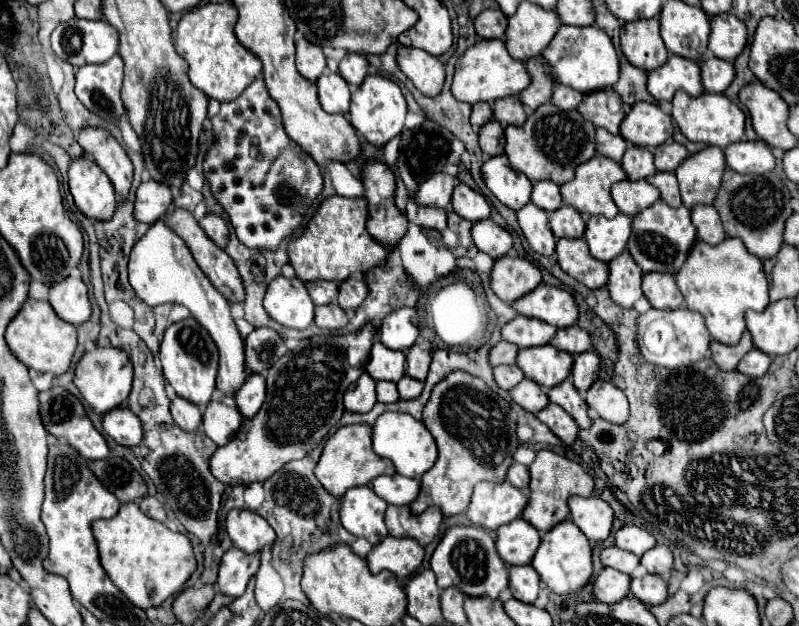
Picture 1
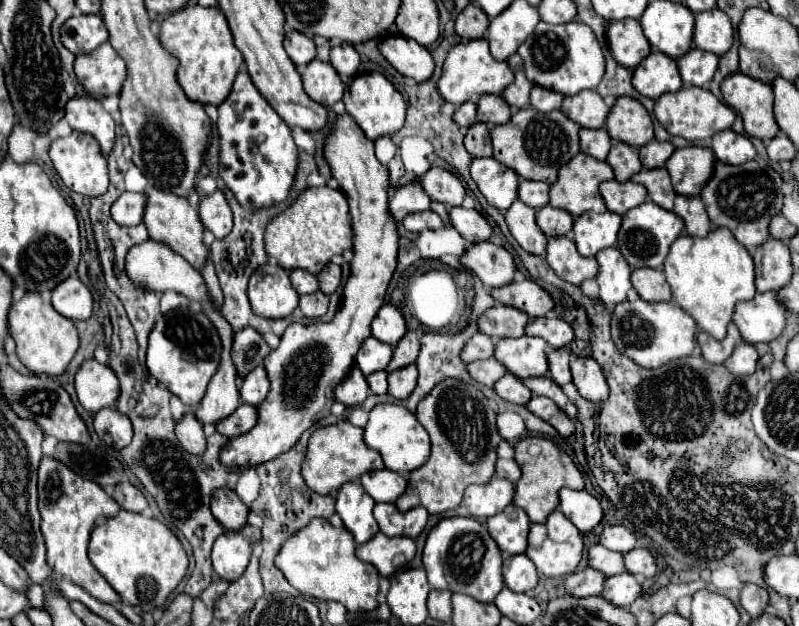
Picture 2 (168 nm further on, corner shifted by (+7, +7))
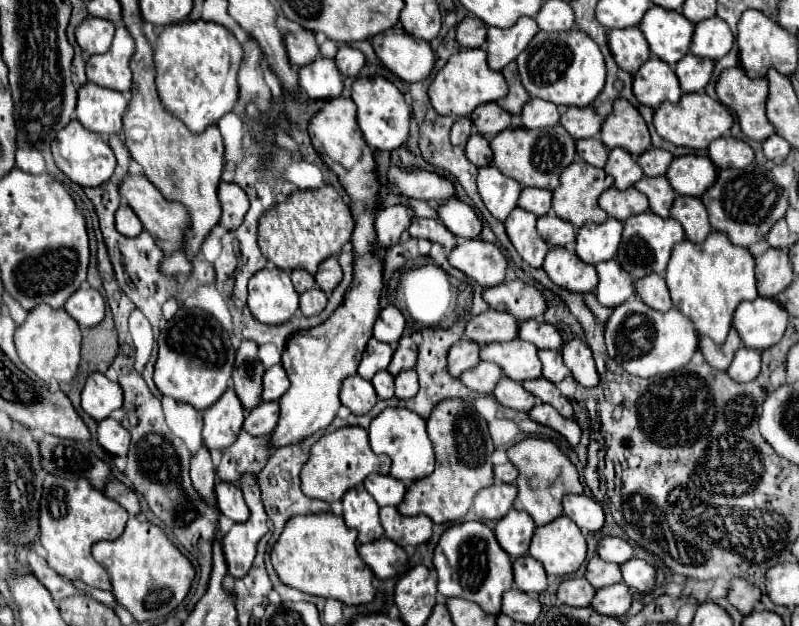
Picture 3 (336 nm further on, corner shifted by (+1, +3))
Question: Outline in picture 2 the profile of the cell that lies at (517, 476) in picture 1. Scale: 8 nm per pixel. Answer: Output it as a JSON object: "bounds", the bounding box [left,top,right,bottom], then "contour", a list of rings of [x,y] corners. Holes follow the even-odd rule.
{"bounds":[495,460,521,484],"contour":[[[497,460],[495,474],[499,478],[505,478],[505,480],[509,480],[509,482],[515,484],[519,480],[519,476],[521,476],[521,468],[517,466],[515,460]]]}

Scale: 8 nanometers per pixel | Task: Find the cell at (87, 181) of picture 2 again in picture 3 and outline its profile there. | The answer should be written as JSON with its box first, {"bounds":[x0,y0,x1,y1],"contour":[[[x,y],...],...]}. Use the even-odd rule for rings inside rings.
{"bounds":[51,120,115,188],"contour":[[[77,120],[69,122],[59,134],[57,140],[51,144],[51,152],[55,158],[57,168],[75,184],[83,186],[83,188],[95,188],[95,186],[103,186],[103,182],[107,182],[107,178],[111,178],[113,170],[115,170],[115,156],[107,144],[107,140],[99,134],[87,132]]]}

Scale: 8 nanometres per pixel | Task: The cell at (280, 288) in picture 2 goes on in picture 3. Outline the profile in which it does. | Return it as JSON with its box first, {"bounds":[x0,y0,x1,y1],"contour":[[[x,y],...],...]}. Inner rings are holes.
{"bounds":[247,268,299,324],"contour":[[[263,268],[249,280],[247,304],[259,322],[283,324],[299,310],[299,294],[291,284],[289,272]]]}

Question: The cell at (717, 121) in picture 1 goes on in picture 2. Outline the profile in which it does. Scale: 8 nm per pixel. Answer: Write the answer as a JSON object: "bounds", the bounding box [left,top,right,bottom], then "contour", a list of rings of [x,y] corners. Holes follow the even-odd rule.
{"bounds":[653,86,737,142],"contour":[[[685,86],[679,92],[663,94],[661,98],[655,100],[655,110],[653,112],[655,112],[655,118],[661,122],[661,126],[669,134],[681,136],[681,138],[691,140],[691,142],[711,138],[715,132],[731,128],[731,124],[737,116],[725,102],[715,98],[709,90],[697,88],[697,86]]]}

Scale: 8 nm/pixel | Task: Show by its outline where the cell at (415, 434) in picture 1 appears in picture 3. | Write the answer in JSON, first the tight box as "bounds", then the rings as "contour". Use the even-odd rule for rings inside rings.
{"bounds":[369,408,435,482],"contour":[[[385,408],[369,426],[369,442],[375,454],[387,454],[391,458],[391,476],[413,482],[425,478],[435,468],[435,450],[425,430],[425,420],[407,408]]]}

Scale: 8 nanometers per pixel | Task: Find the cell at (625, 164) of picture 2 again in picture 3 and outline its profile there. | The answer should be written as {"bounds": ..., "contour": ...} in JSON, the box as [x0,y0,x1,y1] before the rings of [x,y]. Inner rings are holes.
{"bounds":[605,148,643,190],"contour":[[[613,148],[609,152],[609,160],[605,164],[605,172],[615,178],[615,188],[617,190],[627,190],[635,182],[639,182],[639,178],[643,178],[641,166],[623,148]]]}

